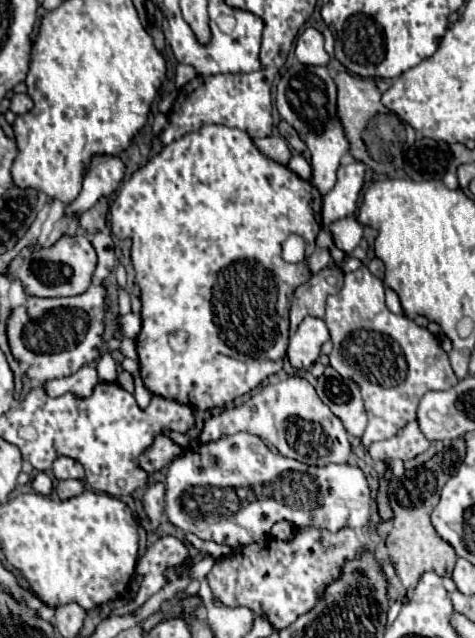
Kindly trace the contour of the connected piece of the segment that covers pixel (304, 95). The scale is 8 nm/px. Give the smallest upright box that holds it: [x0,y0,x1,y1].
[277,63,349,195]

